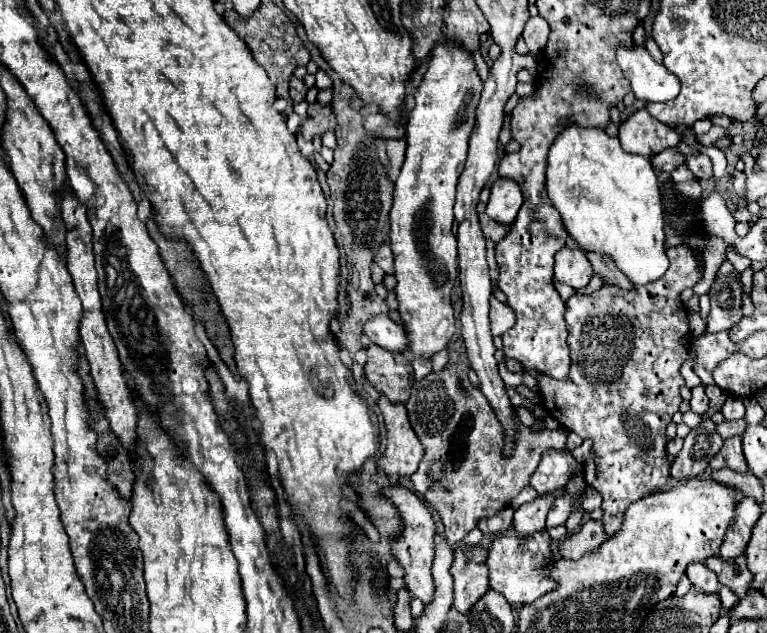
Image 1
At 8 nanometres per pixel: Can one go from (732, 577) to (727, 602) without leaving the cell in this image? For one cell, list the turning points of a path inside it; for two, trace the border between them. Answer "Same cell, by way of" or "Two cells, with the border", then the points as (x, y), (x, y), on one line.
Two cells, with the border (720, 584), (725, 584), (726, 586), (728, 586), (728, 588), (731, 588), (734, 592), (736, 592), (736, 594), (740, 598)

